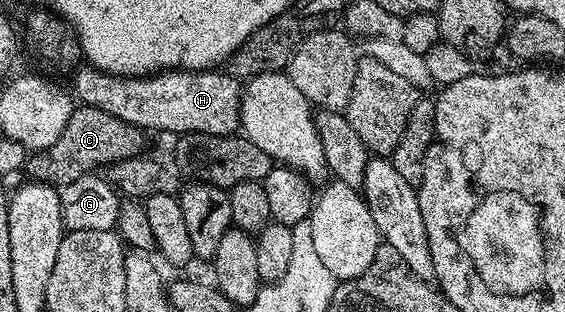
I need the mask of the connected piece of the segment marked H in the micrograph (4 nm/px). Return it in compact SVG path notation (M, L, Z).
M83 66L74 73L75 92L79 95L78 103L80 105L88 104L97 110L105 110L105 114L113 114L113 118L121 118L121 122L132 124L138 128L151 132L183 132L179 134L198 134L201 136L230 136L240 131L239 123L239 105L241 103L241 84L235 77L230 76L225 70L208 70L205 72L184 72L182 70L168 70L166 72L157 72L150 76L110 76L108 72L102 72L90 66Z

